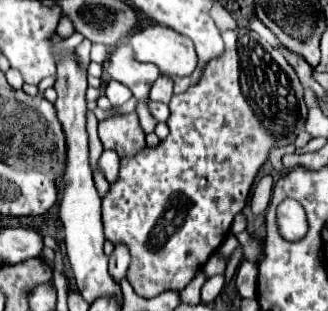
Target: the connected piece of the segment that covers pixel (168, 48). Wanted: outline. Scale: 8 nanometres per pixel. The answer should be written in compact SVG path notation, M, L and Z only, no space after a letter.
M149 25L129 37L129 45L139 61L153 63L161 73L171 77L191 75L197 67L197 53L193 41L163 25Z

